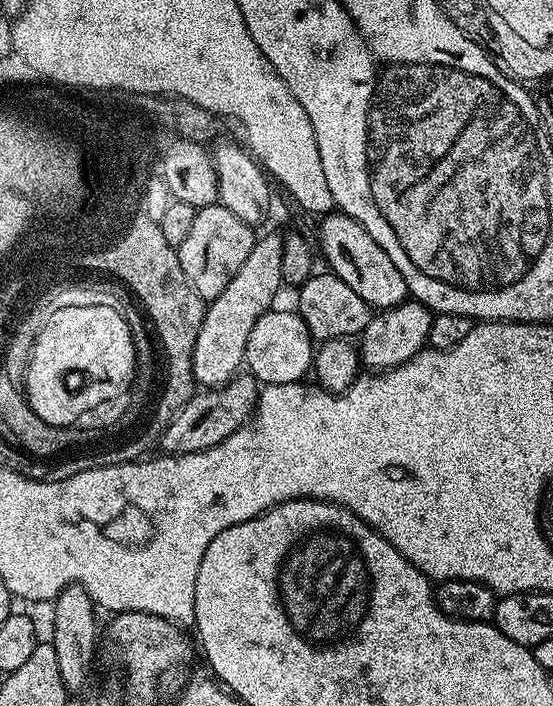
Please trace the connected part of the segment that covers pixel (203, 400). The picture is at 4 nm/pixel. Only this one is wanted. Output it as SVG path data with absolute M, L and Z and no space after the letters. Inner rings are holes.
M237 374L218 388L197 391L192 400L186 402L186 406L177 411L176 417L170 422L170 426L163 428L158 441L159 451L164 454L181 456L182 454L190 454L191 452L210 450L210 446L218 446L218 442L230 438L230 434L234 434L238 429L245 427L249 423L250 417L253 415L256 407L257 399L258 381L251 374Z

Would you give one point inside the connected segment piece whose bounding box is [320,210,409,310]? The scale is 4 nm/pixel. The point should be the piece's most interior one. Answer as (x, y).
(352, 255)

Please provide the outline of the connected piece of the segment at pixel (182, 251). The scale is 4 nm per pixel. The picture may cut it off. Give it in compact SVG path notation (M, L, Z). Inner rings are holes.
M219 202L197 211L194 226L190 226L190 234L186 234L178 251L188 284L204 301L211 302L215 296L222 294L230 278L238 274L242 262L246 262L250 250L256 245L258 236L252 232L255 232L253 225L242 222L238 214L230 214L230 210L226 210Z

